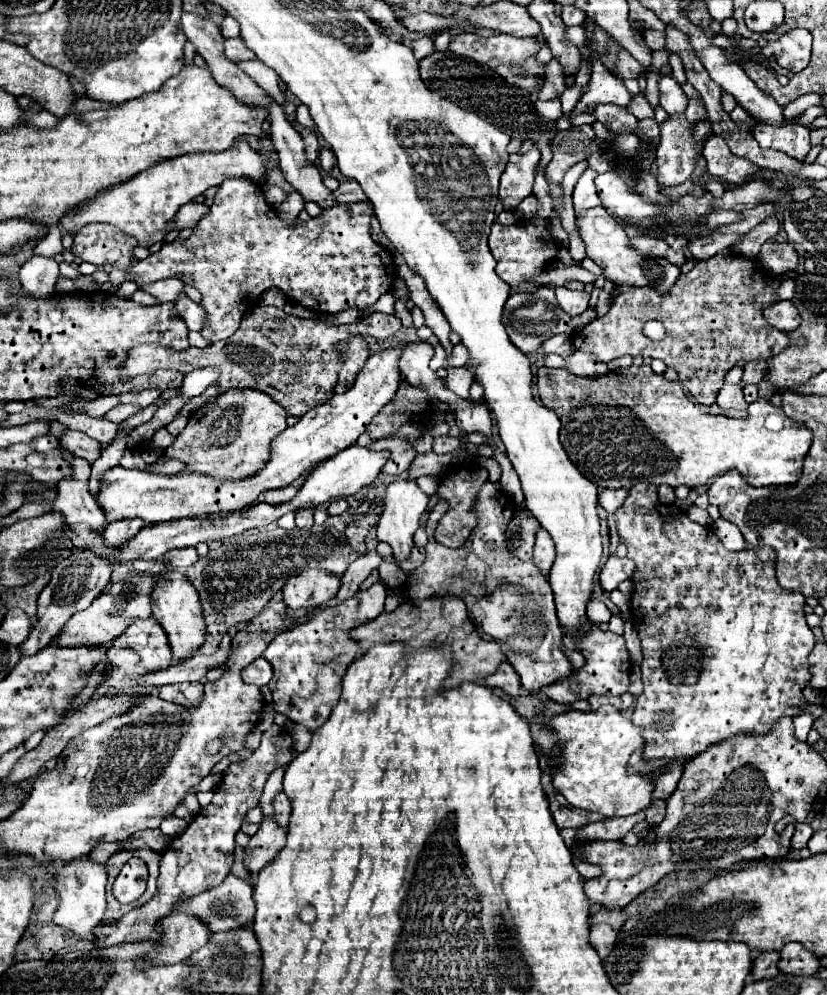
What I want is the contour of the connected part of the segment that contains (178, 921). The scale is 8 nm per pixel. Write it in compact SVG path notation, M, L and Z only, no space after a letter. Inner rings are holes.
M173 912L165 916L161 928L161 948L159 952L151 952L147 956L153 964L177 964L189 960L189 956L203 948L211 936L209 926L201 918L185 912Z

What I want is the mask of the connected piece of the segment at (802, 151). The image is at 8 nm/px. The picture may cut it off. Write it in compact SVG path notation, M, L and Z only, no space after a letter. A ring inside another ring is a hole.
M789 122L785 126L769 126L769 124L755 124L753 138L759 142L761 148L771 148L785 152L797 160L803 160L809 150L809 128L797 122Z

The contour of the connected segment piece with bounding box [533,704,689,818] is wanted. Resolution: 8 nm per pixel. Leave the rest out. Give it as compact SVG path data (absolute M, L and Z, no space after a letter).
M607 704L595 712L577 712L569 710L559 714L547 722L547 732L541 728L533 728L535 744L539 744L541 754L551 750L551 746L561 746L557 758L559 774L553 776L553 786L557 792L565 796L565 800L581 810L599 812L601 816L631 816L635 812L645 810L653 800L653 786L655 778L661 772L667 772L673 764L685 766L689 760L669 760L665 766L655 768L651 774L641 772L627 772L629 756L645 748L645 738L641 726L631 722L629 712L621 712L615 706Z

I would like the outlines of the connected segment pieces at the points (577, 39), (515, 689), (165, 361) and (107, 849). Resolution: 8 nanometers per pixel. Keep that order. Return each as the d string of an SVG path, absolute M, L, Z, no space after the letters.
M565 26L565 40L567 40L569 44L581 48L581 46L587 42L587 38L585 38L585 30L583 30L581 26L577 26L577 28L569 28L569 26Z
M503 662L499 668L497 668L497 672L495 674L491 674L491 676L487 676L485 678L485 684L489 684L489 686L497 686L497 688L501 688L501 690L505 690L511 698L519 698L521 696L521 678L519 678L519 674L515 672L515 668L509 664L509 662Z
M259 304L249 314L245 314L233 336L215 342L205 350L193 346L185 350L167 350L165 346L157 344L141 344L129 350L119 372L127 378L135 378L137 374L153 374L155 370L179 370L187 374L203 366L217 366L221 368L221 380L217 382L221 392L229 388L263 390L281 402L289 414L303 416L333 394L337 372L343 362L343 354L337 350L341 340L347 340L349 336L372 336L384 340L401 328L401 320L397 316L383 312L371 312L355 324L329 326L321 320L303 320L285 314L283 308Z
M99 844L99 846L95 846L93 850L91 850L91 854L89 854L89 858L93 860L93 862L99 862L99 864L105 864L113 854L117 854L119 852L119 844Z

